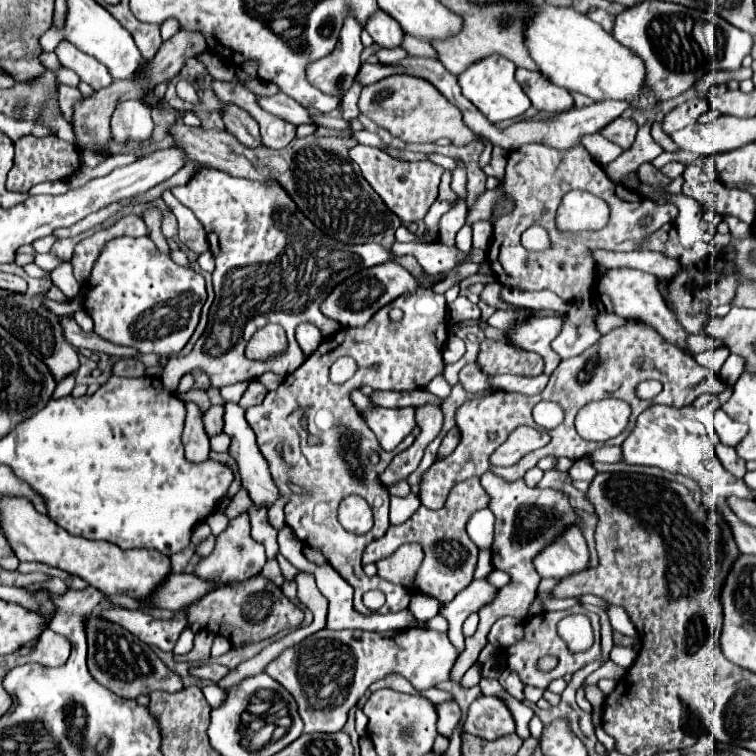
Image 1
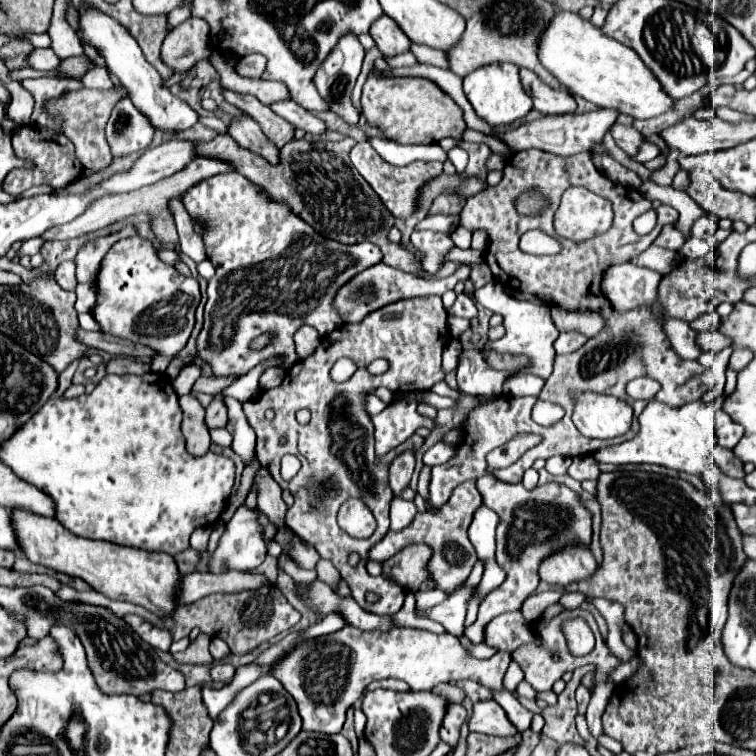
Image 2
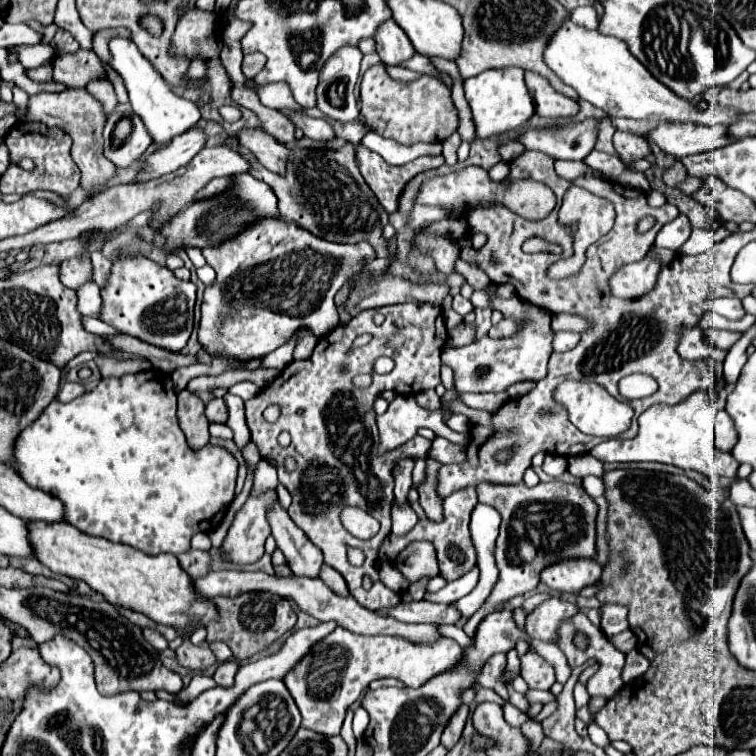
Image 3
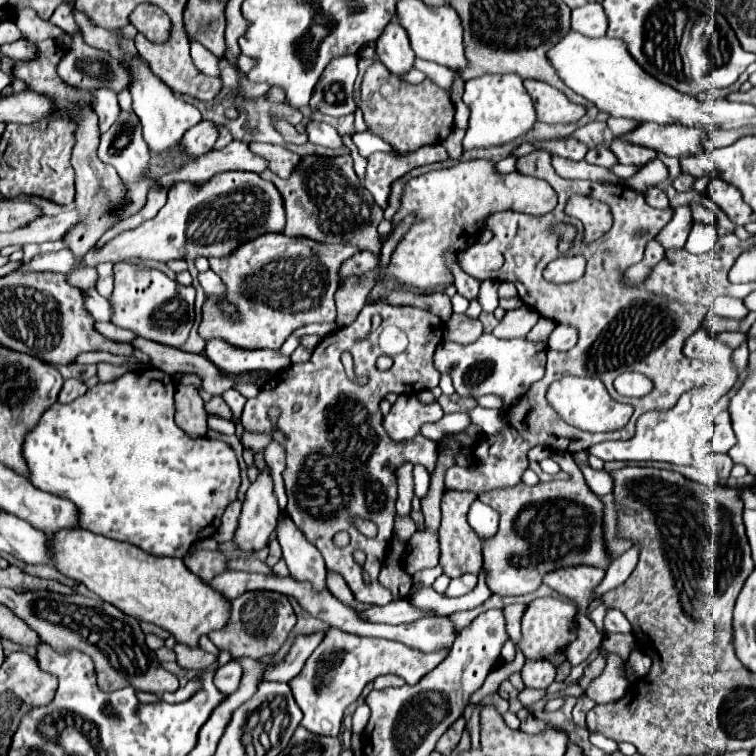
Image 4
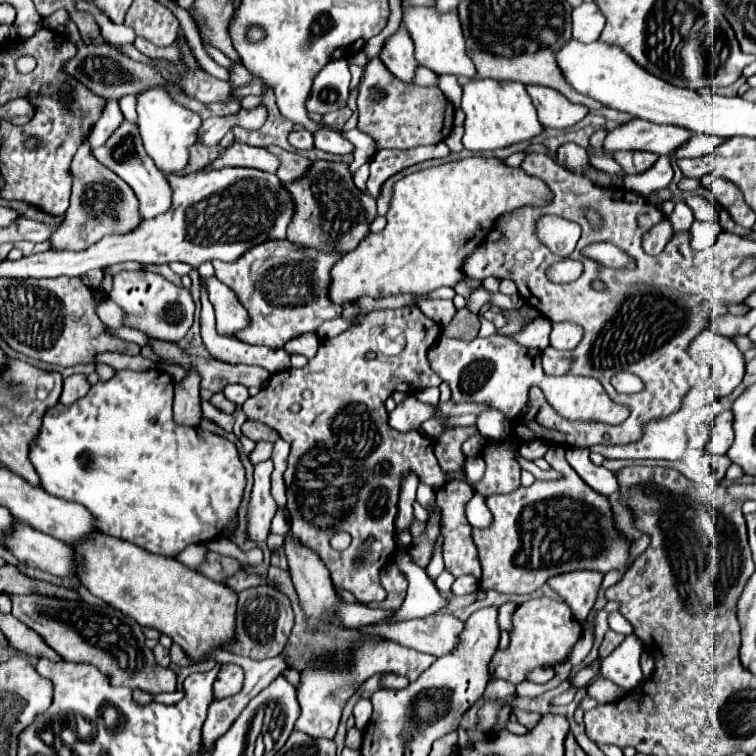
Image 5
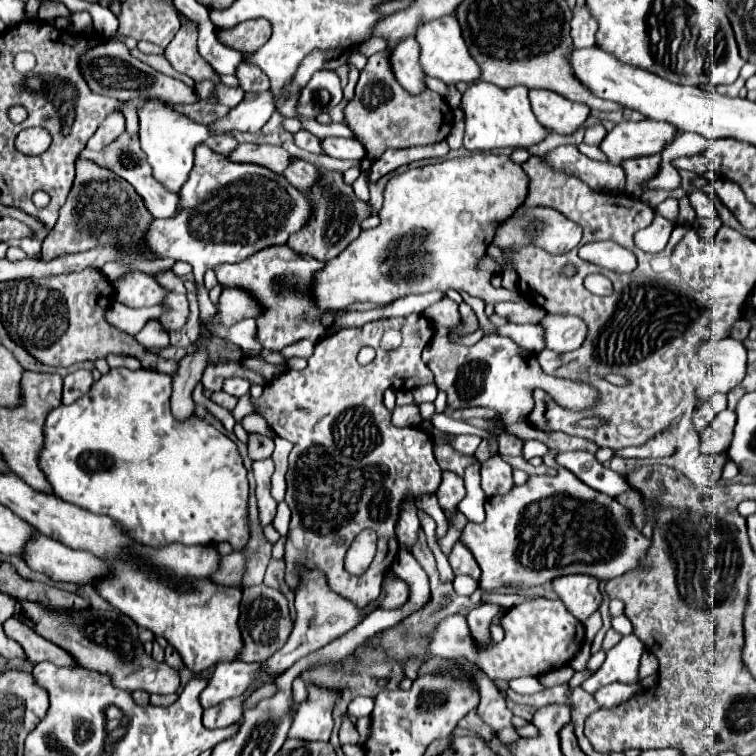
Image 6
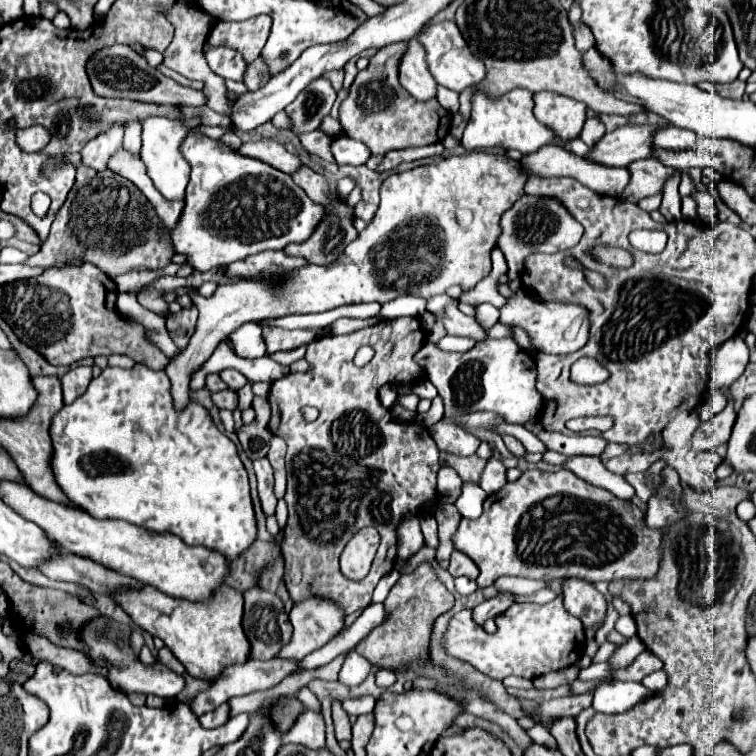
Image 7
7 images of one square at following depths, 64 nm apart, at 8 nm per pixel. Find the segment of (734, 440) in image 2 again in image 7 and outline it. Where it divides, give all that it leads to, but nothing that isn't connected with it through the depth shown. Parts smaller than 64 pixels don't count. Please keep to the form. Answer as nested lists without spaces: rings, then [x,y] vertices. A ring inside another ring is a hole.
[[[722,388],[722,392],[728,398],[728,404],[722,412],[718,412],[712,420],[702,422],[694,436],[690,438],[690,446],[692,450],[710,450],[714,452],[718,448],[718,444],[726,444],[728,436],[732,432],[732,424],[736,420],[736,412],[734,412],[734,398],[730,394],[728,388]]]

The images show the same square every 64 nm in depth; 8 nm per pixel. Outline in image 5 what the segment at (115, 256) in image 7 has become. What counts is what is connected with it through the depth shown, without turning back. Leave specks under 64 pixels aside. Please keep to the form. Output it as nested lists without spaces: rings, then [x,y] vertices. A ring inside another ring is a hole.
[[[84,140],[84,144],[78,148],[72,160],[72,174],[74,174],[74,186],[72,186],[70,206],[64,212],[62,226],[50,236],[52,250],[84,250],[112,232],[126,234],[138,228],[142,218],[140,218],[140,202],[136,194],[112,170],[104,168],[96,158],[92,158],[88,140]]]

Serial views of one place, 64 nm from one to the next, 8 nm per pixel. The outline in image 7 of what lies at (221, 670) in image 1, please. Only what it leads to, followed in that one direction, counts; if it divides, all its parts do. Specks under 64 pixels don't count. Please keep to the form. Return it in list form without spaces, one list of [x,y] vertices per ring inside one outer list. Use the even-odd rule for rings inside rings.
[[[272,658],[272,660],[266,660],[266,662],[250,660],[246,664],[238,664],[238,666],[226,668],[222,672],[222,676],[216,682],[212,682],[206,692],[196,696],[196,700],[190,704],[190,708],[192,708],[192,712],[196,716],[202,716],[204,712],[210,712],[210,710],[218,708],[220,704],[224,704],[232,696],[244,696],[244,694],[250,694],[250,692],[256,692],[256,690],[274,688],[282,678],[286,678],[288,674],[298,672],[298,670],[300,670],[300,660],[294,660],[294,658],[284,658],[284,660],[282,658]]]

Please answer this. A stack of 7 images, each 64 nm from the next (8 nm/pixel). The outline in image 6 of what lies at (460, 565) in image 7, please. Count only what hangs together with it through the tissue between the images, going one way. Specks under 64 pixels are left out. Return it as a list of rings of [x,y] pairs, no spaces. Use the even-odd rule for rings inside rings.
[[[460,542],[454,544],[454,548],[452,548],[450,556],[448,556],[448,562],[450,562],[450,566],[452,566],[454,576],[458,576],[458,574],[468,574],[468,576],[472,576],[474,580],[480,578],[480,568],[478,568],[476,560],[472,558],[472,554],[468,552],[468,548],[464,548],[464,544],[460,544]]]

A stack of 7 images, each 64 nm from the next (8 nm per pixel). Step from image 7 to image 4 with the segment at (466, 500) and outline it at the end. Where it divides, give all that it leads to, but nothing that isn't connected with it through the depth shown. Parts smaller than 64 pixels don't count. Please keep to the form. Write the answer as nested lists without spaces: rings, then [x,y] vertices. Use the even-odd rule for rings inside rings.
[[[474,500],[468,510],[468,522],[480,538],[488,538],[488,536],[496,534],[498,512],[494,512],[490,506],[482,504],[480,500]]]

